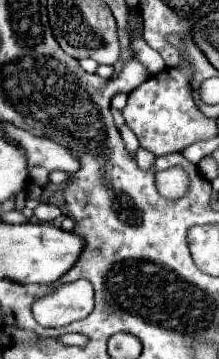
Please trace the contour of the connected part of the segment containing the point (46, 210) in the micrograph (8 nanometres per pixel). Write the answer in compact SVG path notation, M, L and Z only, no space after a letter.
M39 204L33 212L35 212L35 220L39 222L53 222L55 218L61 216L61 210L53 204Z

